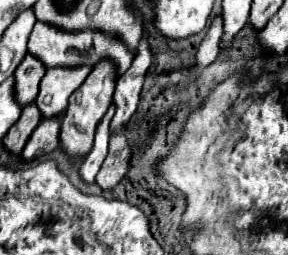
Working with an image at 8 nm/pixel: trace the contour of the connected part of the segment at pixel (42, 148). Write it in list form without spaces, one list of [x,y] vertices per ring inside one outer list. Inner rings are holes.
[[[42,120],[38,128],[32,132],[32,136],[28,138],[20,158],[34,160],[52,152],[58,146],[58,132],[60,132],[60,120],[48,120],[48,124],[44,124]]]

